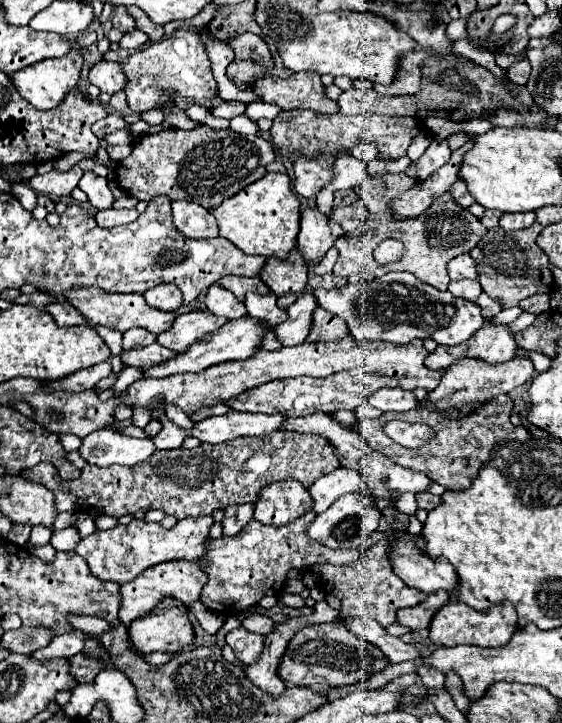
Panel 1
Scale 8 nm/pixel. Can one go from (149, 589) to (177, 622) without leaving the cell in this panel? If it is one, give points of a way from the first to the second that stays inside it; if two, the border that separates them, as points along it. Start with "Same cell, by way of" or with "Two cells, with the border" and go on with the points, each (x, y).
Two cells, with the border (128, 626), (131, 624), (131, 621), (150, 613), (151, 609), (154, 609), (160, 600), (167, 597), (174, 597), (188, 606)

